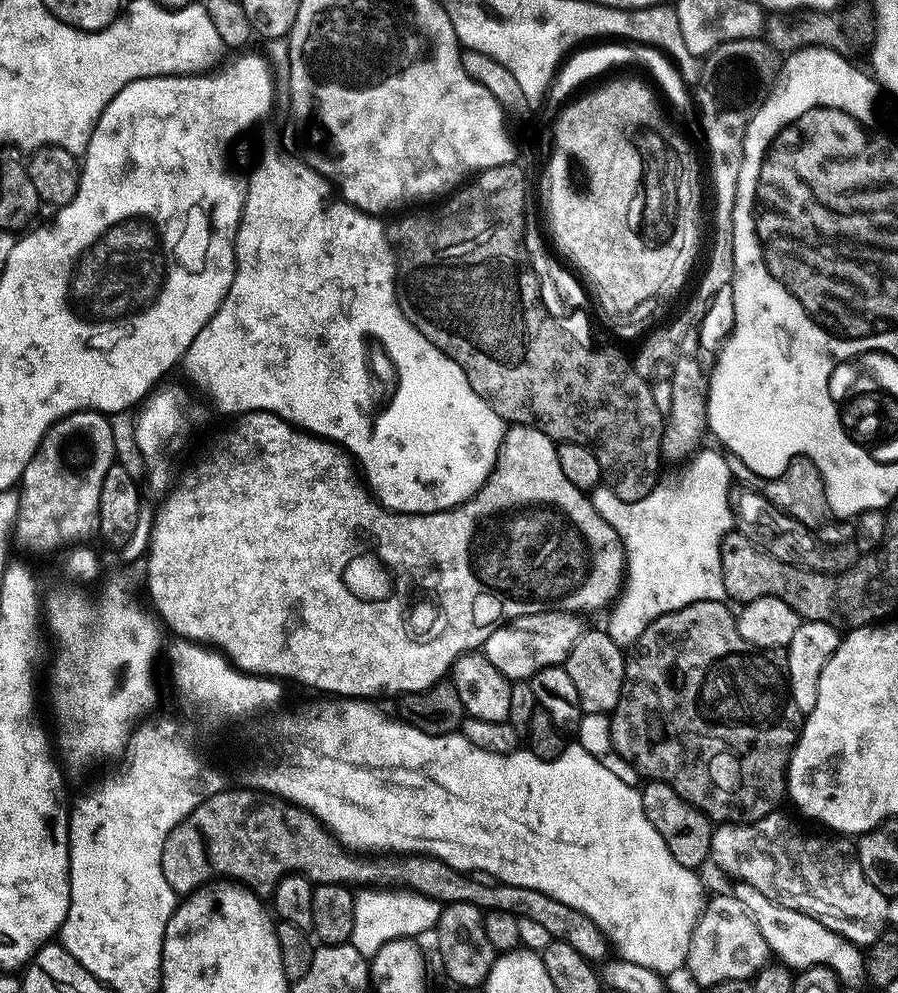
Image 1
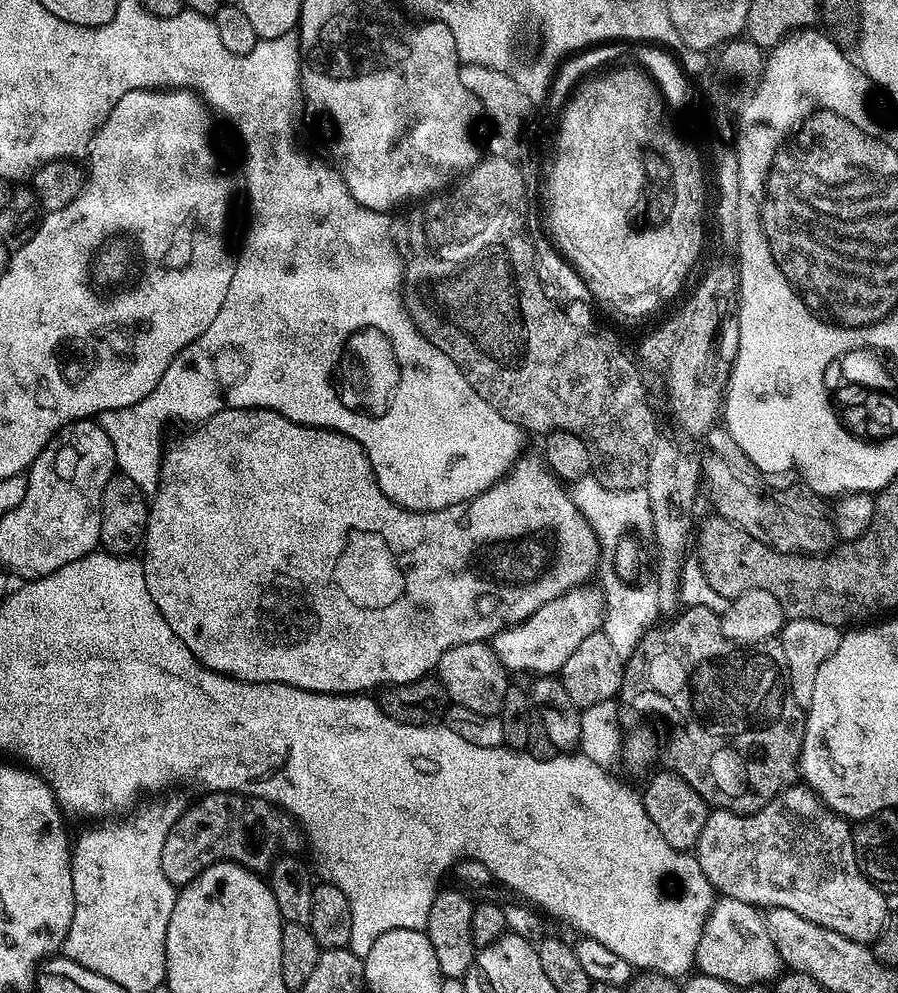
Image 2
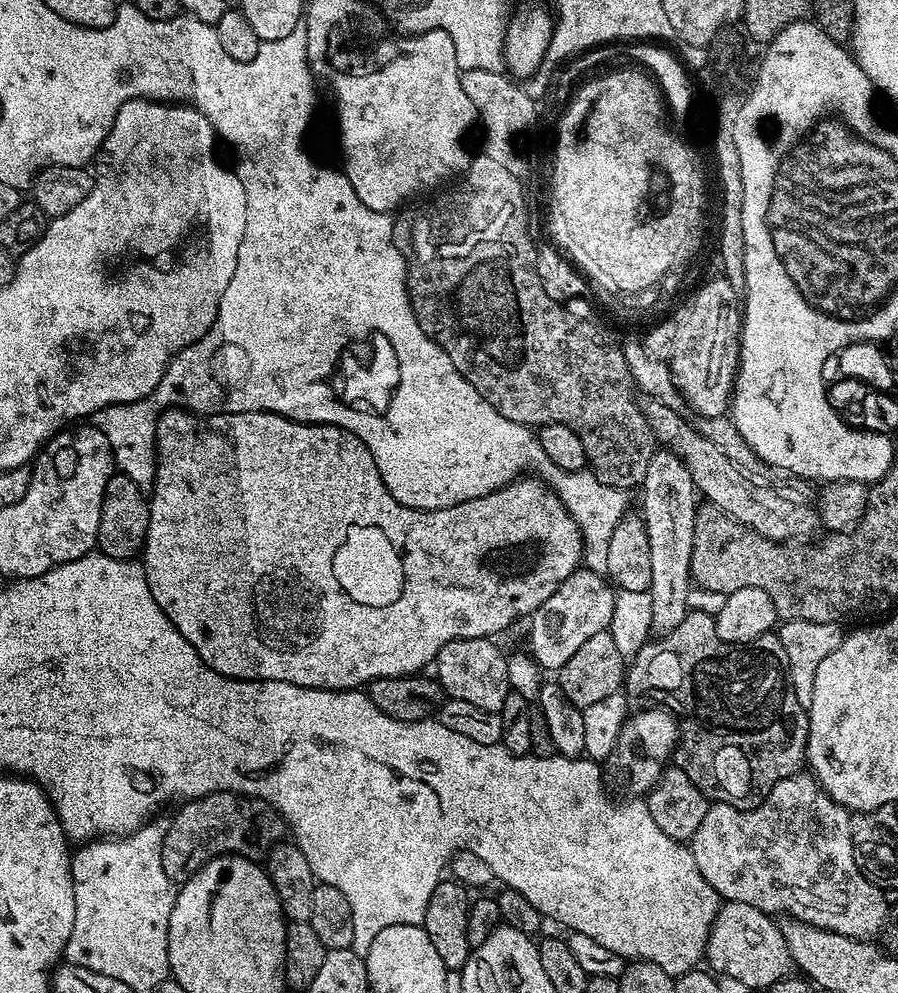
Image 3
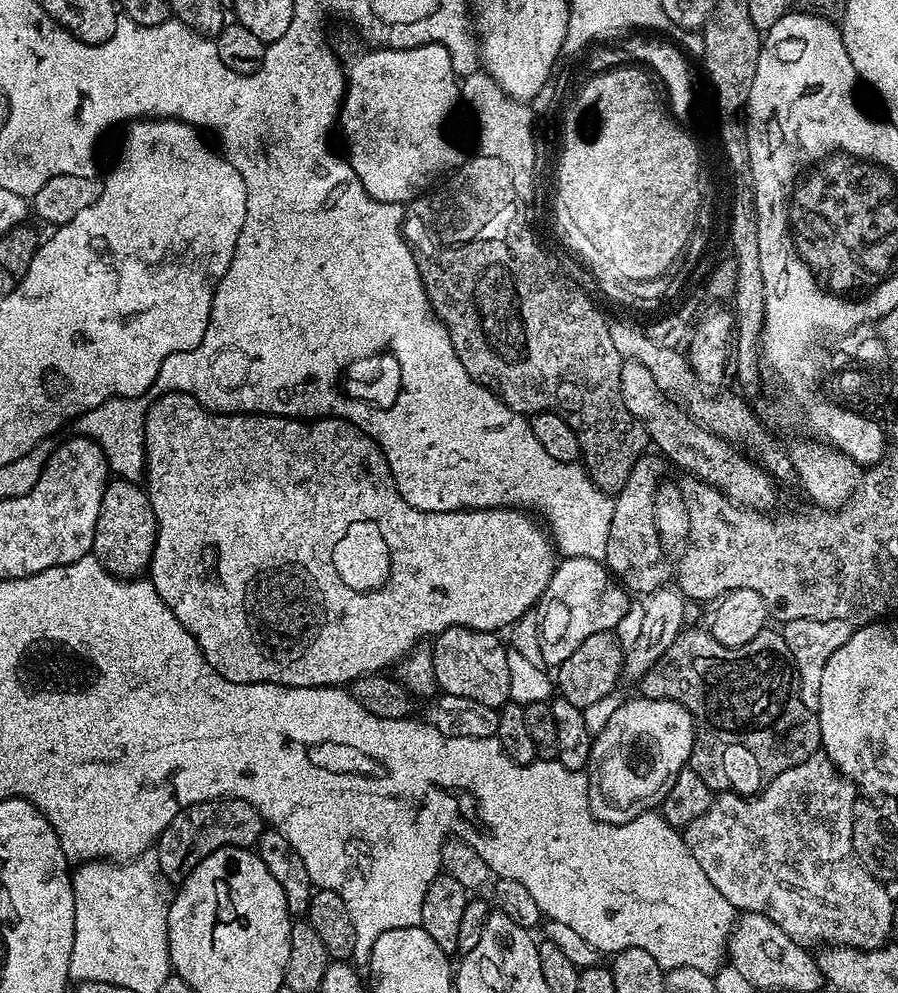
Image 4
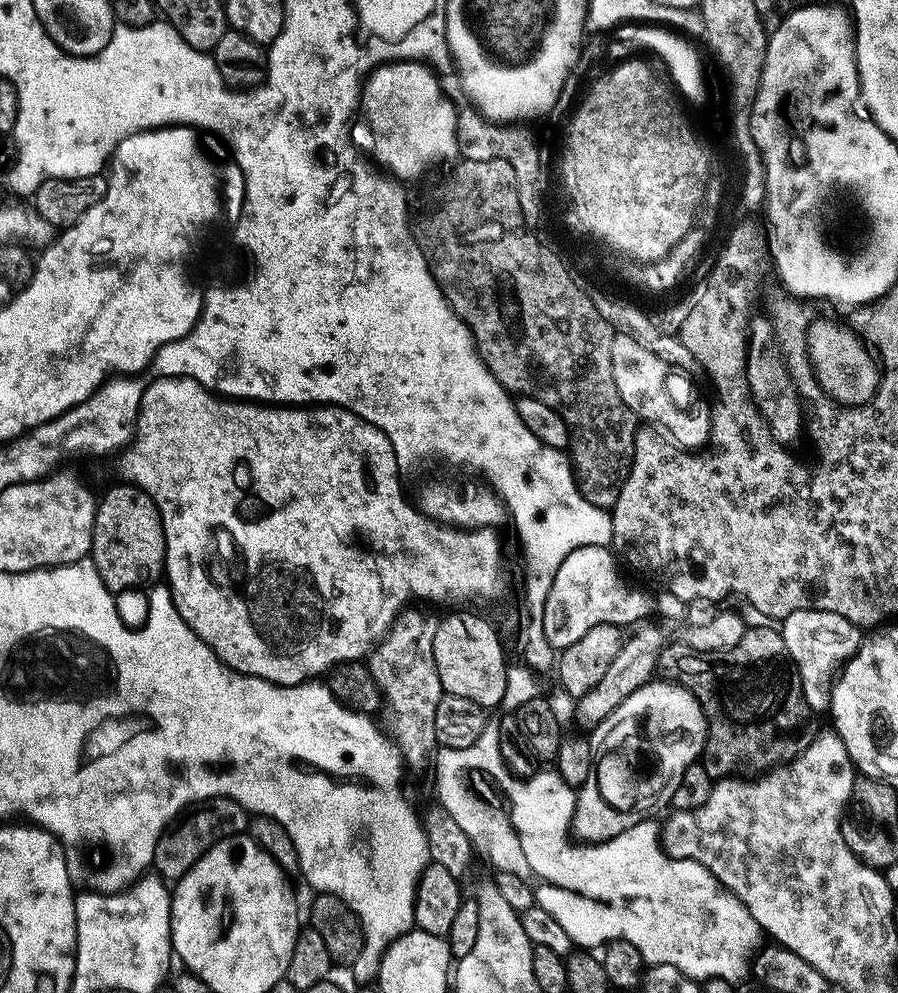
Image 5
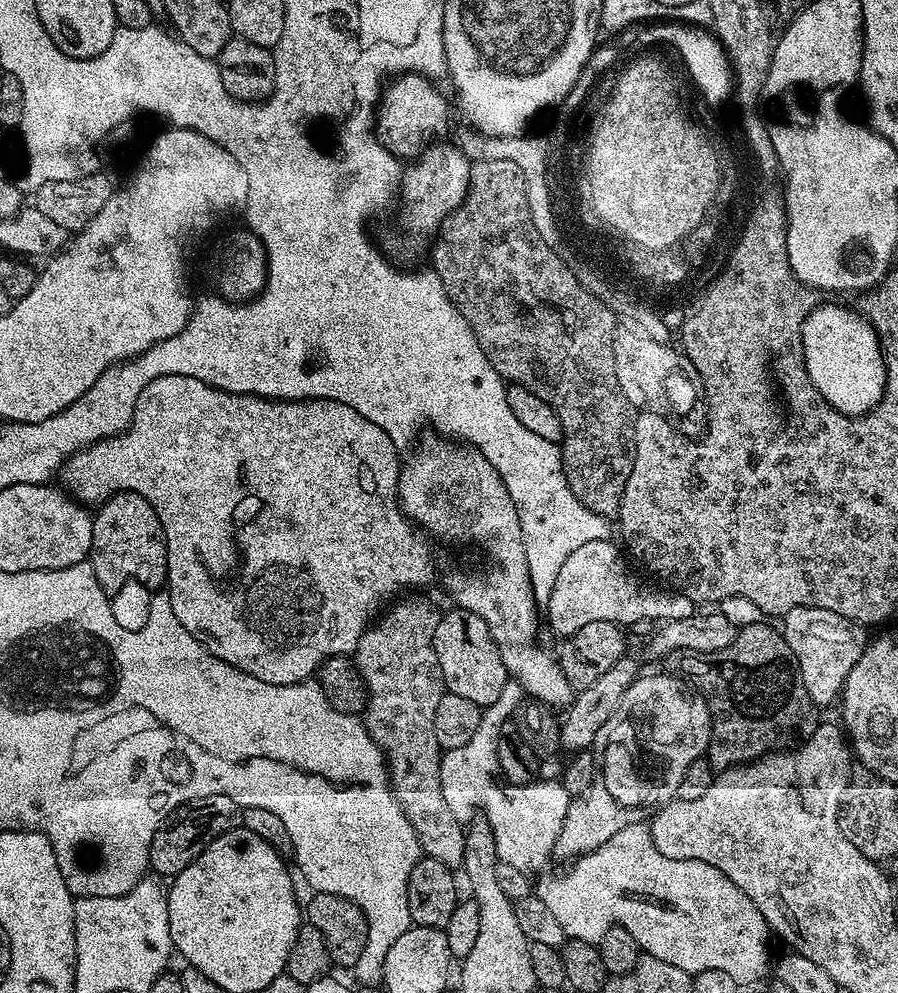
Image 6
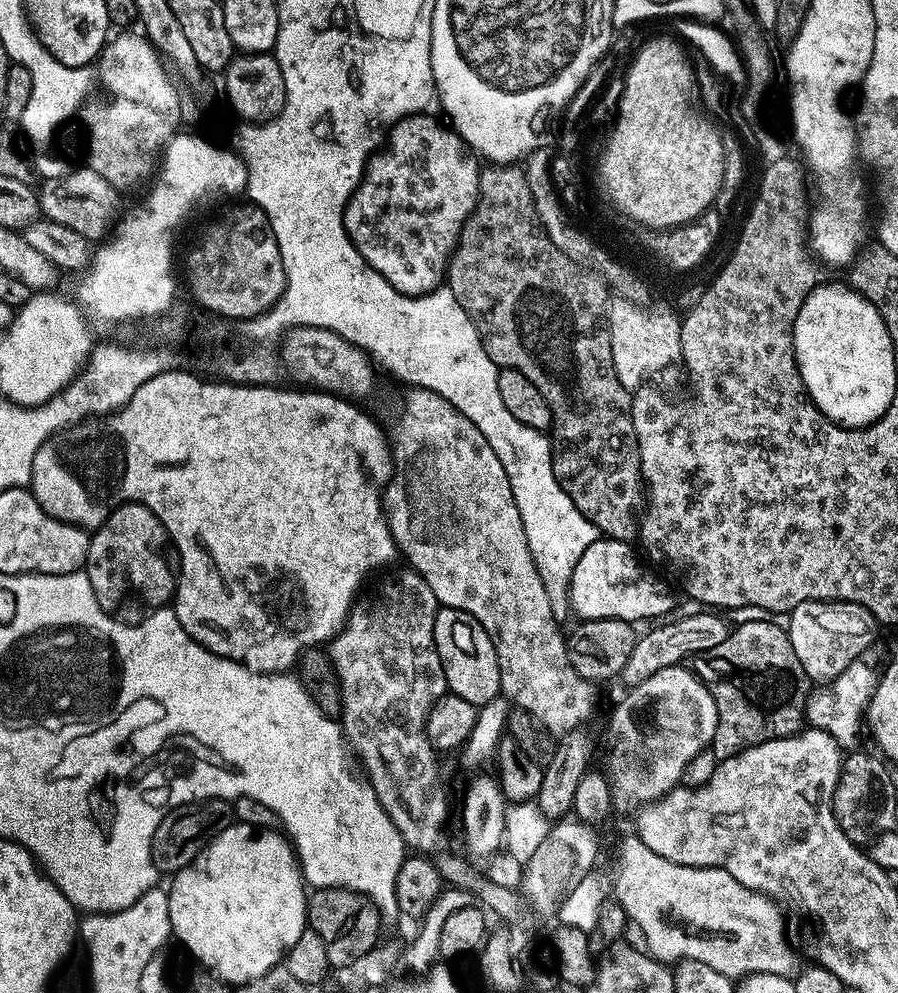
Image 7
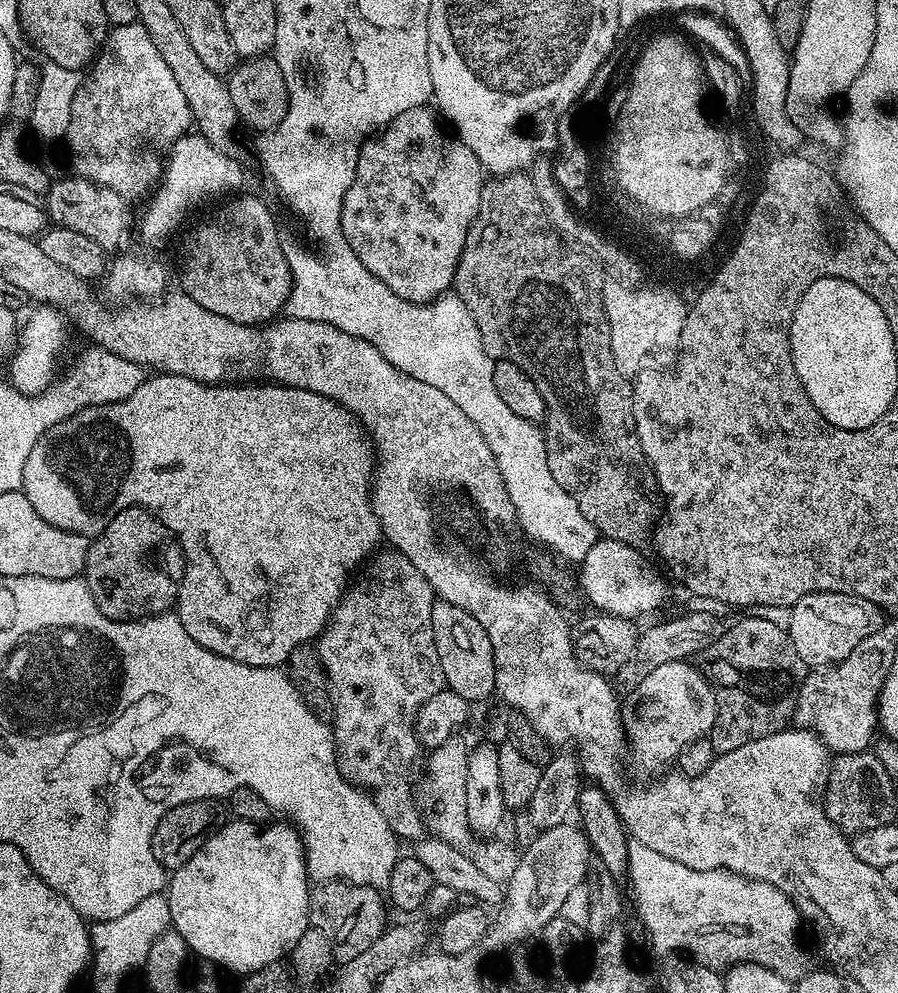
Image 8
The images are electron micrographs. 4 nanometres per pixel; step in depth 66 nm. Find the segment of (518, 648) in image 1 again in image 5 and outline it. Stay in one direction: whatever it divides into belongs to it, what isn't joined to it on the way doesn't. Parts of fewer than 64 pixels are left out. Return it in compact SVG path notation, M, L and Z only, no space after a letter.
M591 544L577 545L574 551L568 552L561 566L555 572L554 583L550 586L547 595L546 609L543 610L543 634L552 648L561 652L566 647L578 642L587 631L598 625L614 625L626 628L628 624L638 624L647 619L650 610L650 600L642 592L634 590L622 578L612 550L605 545L592 546Z

